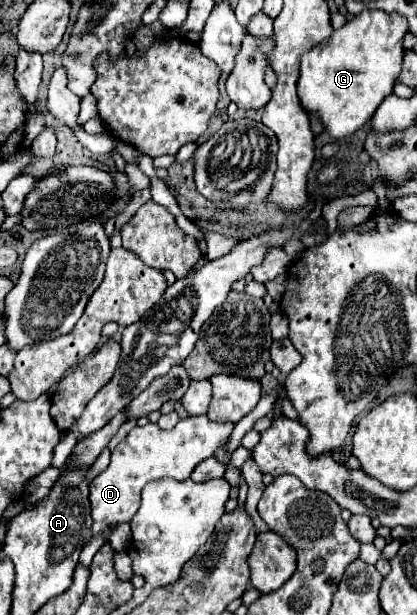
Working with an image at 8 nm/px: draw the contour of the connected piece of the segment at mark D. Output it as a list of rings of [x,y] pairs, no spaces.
[[[206,415],[182,419],[170,431],[162,431],[156,423],[148,423],[144,427],[136,425],[112,451],[108,469],[90,483],[90,509],[94,519],[92,533],[104,533],[108,537],[118,523],[130,521],[140,507],[140,493],[146,483],[160,477],[186,481],[196,465],[214,457],[216,449],[226,443],[232,429],[234,423],[212,423]]]

